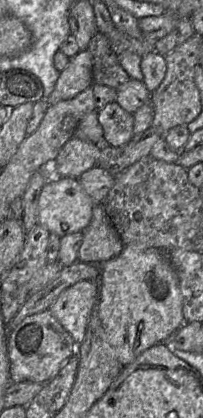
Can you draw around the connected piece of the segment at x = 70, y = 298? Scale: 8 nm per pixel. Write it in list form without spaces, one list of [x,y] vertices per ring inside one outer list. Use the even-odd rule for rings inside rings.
[[[83,280],[65,289],[49,308],[76,345],[85,339],[88,322],[97,308],[98,297],[98,281]]]

